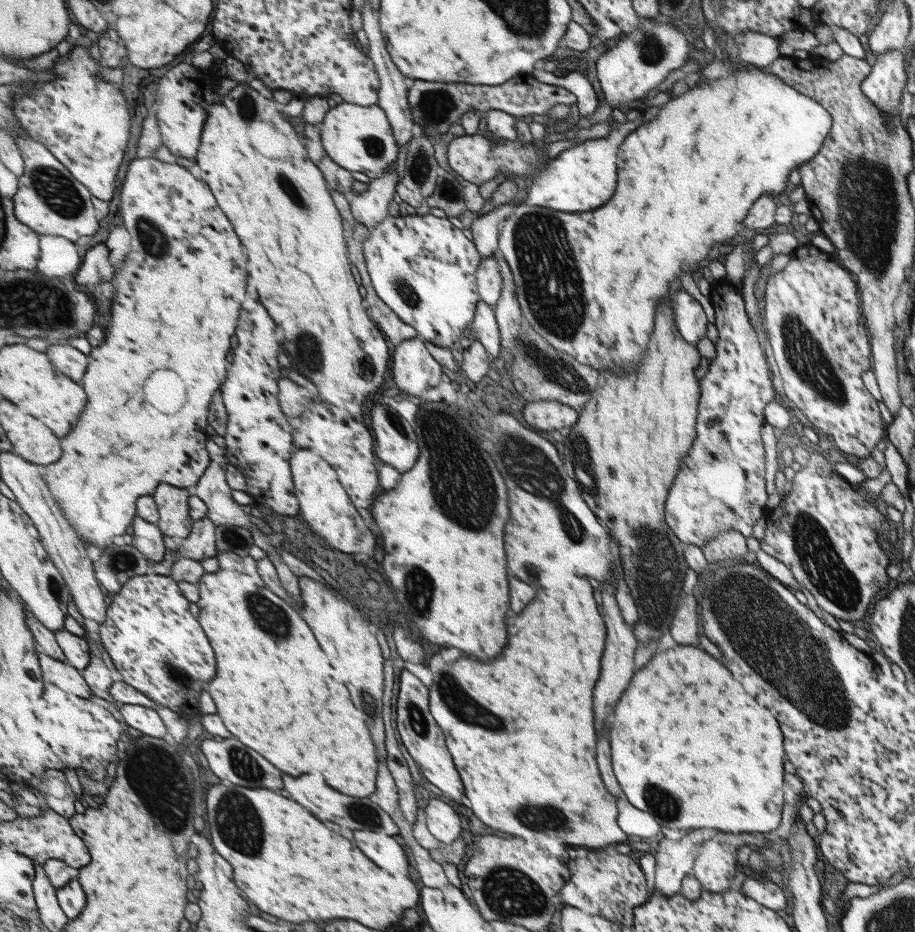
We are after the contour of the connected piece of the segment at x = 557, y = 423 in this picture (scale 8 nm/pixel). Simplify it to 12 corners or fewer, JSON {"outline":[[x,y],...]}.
{"outline":[[557,400],[529,401],[524,420],[552,432],[577,423],[579,414]]}

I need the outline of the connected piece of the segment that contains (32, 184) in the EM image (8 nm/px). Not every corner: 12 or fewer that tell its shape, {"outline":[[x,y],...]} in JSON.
{"outline":[[42,142],[27,162],[17,216],[42,234],[100,230],[92,191]]}

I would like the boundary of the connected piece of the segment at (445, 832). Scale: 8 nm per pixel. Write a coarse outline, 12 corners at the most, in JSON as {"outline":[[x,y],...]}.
{"outline":[[442,800],[425,806],[434,838],[450,844],[461,836],[460,815]]}

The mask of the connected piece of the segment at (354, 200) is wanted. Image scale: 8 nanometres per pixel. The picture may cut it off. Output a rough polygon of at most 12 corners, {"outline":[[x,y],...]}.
{"outline":[[396,170],[349,198],[356,222],[374,228],[389,216]]}

